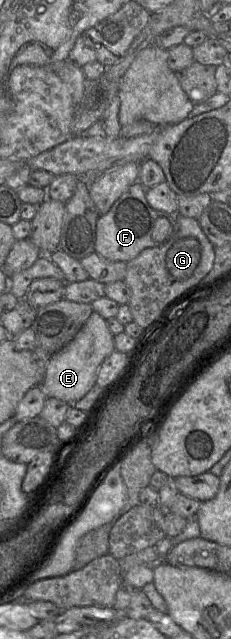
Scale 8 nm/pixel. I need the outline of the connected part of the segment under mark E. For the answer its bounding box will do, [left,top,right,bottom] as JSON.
[40,312,114,406]

